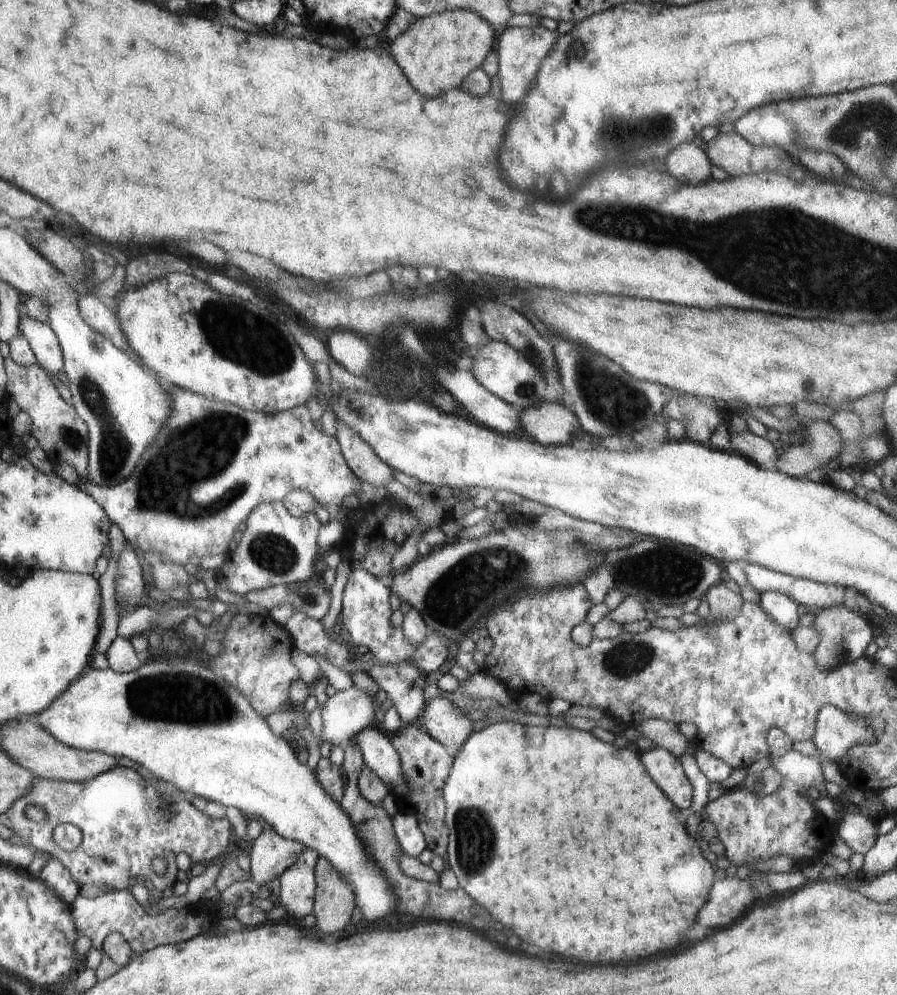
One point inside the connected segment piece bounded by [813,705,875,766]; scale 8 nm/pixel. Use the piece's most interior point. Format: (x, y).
(836, 732)

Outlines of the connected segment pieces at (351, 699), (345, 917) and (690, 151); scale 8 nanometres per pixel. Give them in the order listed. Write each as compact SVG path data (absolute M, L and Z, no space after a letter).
M352 685L328 697L322 709L322 746L325 753L330 748L340 748L347 744L354 733L376 722L374 704L369 692Z
M320 857L315 866L315 899L312 920L321 934L339 933L351 922L356 897L349 882Z
M692 142L681 144L666 157L666 172L682 184L698 186L708 182L712 178L710 168L706 153Z

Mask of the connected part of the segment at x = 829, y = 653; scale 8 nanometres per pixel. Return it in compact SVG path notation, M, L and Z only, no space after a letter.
M844 605L819 608L816 610L812 626L819 636L818 644L813 652L815 665L822 673L854 662L862 656L866 646L874 638L870 620L861 612L848 609Z

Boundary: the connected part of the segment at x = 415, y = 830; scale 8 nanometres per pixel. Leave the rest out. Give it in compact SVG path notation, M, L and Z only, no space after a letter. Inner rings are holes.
M398 810L392 820L395 835L403 853L418 858L420 852L427 848L427 844L416 817L410 813L404 814Z

